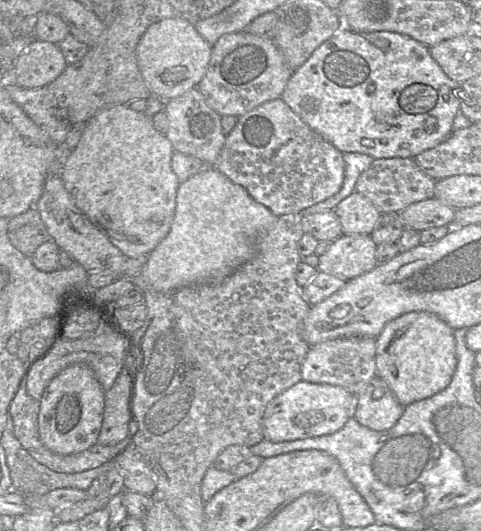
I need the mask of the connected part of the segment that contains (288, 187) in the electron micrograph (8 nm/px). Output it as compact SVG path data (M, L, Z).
M279 98L265 102L238 118L236 126L226 136L214 168L232 182L244 187L256 202L266 206L279 217L302 212L338 193L345 177L345 163L342 156L339 150L314 132L282 98Z

